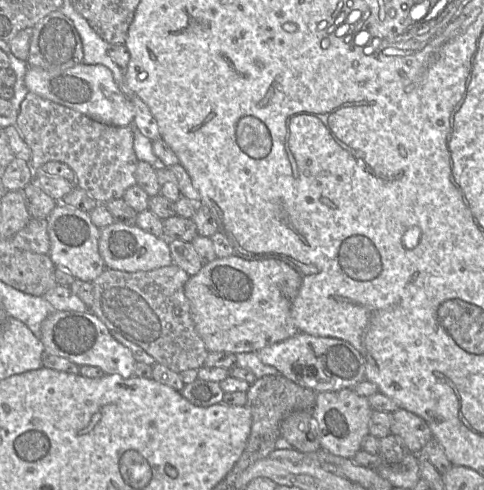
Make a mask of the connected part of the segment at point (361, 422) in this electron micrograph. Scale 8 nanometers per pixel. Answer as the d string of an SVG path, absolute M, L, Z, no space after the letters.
M343 388L338 391L318 392L312 416L318 423L321 449L344 458L352 458L361 450L362 439L369 434L369 424L372 408L367 397L358 395L352 388Z

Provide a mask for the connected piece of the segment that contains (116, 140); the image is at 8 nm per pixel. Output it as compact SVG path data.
M30 91L21 103L15 125L31 149L30 165L35 172L41 171L41 167L49 161L65 163L75 173L75 187L86 191L98 204L122 198L125 191L137 183L135 171L139 160L134 151L134 135L131 126L113 126L95 121L76 110Z

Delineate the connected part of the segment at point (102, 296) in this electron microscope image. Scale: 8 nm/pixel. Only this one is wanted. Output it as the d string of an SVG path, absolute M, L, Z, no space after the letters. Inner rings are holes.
M171 264L151 271L126 272L107 268L92 283L94 302L89 308L110 331L140 346L174 372L199 369L209 353L196 331L184 286L189 275Z

